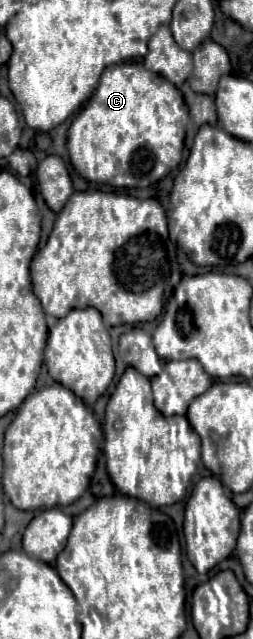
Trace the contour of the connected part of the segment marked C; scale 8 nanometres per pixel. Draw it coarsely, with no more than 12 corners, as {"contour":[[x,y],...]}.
{"contour":[[132,60],[68,129],[92,183],[148,187],[180,165],[188,107]]}

